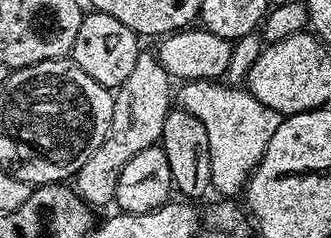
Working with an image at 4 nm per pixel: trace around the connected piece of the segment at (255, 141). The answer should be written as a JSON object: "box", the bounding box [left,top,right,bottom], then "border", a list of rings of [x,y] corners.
{"box":[174,79,282,197],"border":[[[190,79],[181,82],[174,99],[179,110],[194,113],[194,117],[198,117],[198,121],[202,121],[202,125],[206,125],[206,137],[210,137],[212,187],[220,190],[224,197],[232,197],[235,191],[237,194],[247,183],[252,170],[262,161],[262,157],[270,145],[270,137],[274,137],[282,116],[274,109],[262,105],[262,101],[258,101],[247,89],[240,88],[239,91],[236,87],[227,87],[224,81],[214,79]]]}

